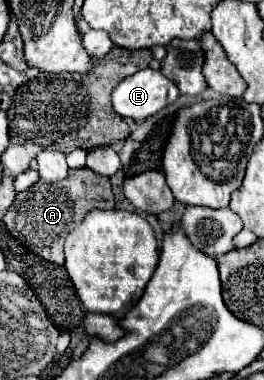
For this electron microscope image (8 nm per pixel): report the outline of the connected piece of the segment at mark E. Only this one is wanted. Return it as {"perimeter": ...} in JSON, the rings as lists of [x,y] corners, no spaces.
{"perimeter":[[[142,69],[124,77],[112,91],[112,107],[124,119],[144,121],[178,97],[178,89],[160,71]]]}

